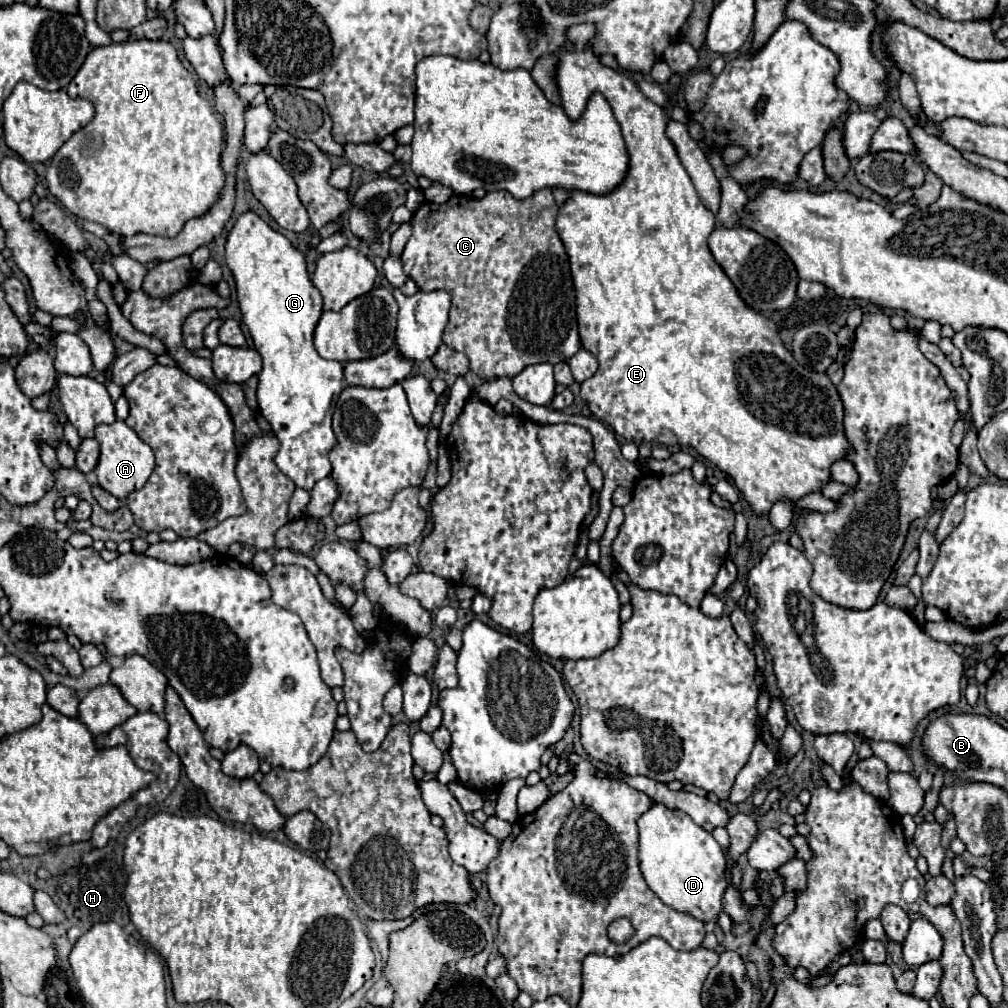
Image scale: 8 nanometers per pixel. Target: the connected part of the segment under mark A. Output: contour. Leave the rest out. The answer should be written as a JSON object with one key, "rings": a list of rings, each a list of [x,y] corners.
{"rings":[[[116,421],[112,425],[98,427],[96,439],[100,443],[100,461],[94,469],[98,485],[118,499],[126,499],[132,491],[142,489],[156,467],[156,457],[154,457],[152,447],[146,445],[138,437],[138,433],[134,429],[130,429],[124,421]]]}

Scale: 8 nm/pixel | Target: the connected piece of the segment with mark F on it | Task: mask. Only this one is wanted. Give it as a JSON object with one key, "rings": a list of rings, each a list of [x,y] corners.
{"rings":[[[138,41],[138,43],[110,43],[106,47],[96,47],[86,55],[84,65],[80,67],[80,71],[76,73],[76,77],[70,81],[68,85],[68,95],[70,97],[82,97],[94,103],[96,107],[96,117],[80,131],[76,131],[52,157],[48,171],[46,171],[46,183],[50,193],[72,213],[78,215],[82,219],[100,223],[102,227],[106,227],[108,231],[114,231],[118,235],[136,235],[136,233],[148,233],[148,235],[162,235],[162,237],[174,237],[182,231],[184,223],[204,215],[220,197],[220,191],[224,189],[224,169],[222,169],[222,149],[224,149],[224,127],[222,121],[218,119],[218,113],[214,111],[214,107],[200,97],[196,81],[192,77],[190,71],[186,71],[178,59],[176,49],[166,43],[166,41]]]}

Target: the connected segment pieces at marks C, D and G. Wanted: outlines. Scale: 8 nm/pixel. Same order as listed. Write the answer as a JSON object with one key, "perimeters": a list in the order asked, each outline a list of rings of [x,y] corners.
{"perimeters":[[[[548,187],[532,197],[514,199],[508,191],[486,193],[484,199],[452,195],[446,203],[422,203],[412,215],[412,237],[402,251],[404,271],[422,291],[446,289],[452,295],[450,323],[444,343],[470,359],[470,369],[480,379],[514,377],[534,363],[568,361],[580,351],[576,301],[570,279],[570,263],[554,229],[558,205]]],[[[654,803],[638,819],[638,833],[640,873],[660,901],[676,911],[686,911],[700,921],[716,921],[722,911],[722,893],[728,885],[724,879],[724,851],[712,833],[702,831],[702,827],[698,827],[686,813],[668,809],[660,803]]],[[[244,213],[238,217],[226,241],[226,263],[236,279],[244,323],[262,357],[262,371],[258,375],[258,407],[280,441],[280,451],[274,461],[278,469],[296,483],[296,487],[312,491],[312,487],[332,471],[328,453],[338,445],[332,431],[332,413],[342,389],[346,387],[344,365],[340,361],[322,359],[314,349],[314,329],[322,317],[320,291],[308,279],[304,255],[294,249],[282,233],[270,229],[256,213]]]]}

